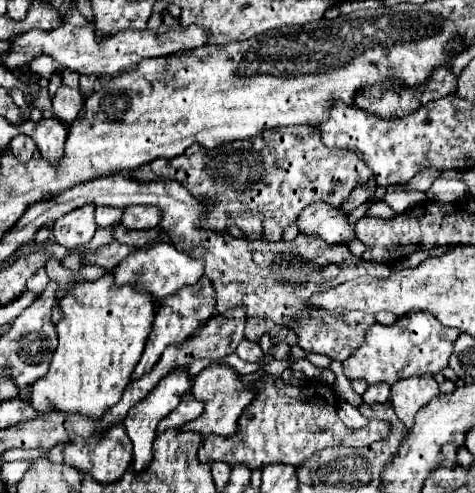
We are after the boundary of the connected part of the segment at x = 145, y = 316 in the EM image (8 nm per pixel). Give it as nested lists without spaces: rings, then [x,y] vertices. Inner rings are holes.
[[[114,270],[104,272],[98,280],[78,282],[62,300],[62,320],[56,324],[58,348],[50,362],[46,378],[36,380],[30,390],[32,404],[38,410],[62,410],[62,412],[80,412],[98,420],[112,404],[116,404],[130,382],[130,376],[144,352],[148,334],[152,332],[154,322],[154,300],[144,290],[136,290],[132,284],[118,286],[114,282]]]

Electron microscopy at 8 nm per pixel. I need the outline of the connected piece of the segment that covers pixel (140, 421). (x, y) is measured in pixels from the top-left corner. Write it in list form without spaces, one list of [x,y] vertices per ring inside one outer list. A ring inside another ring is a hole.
[[[174,368],[172,372],[168,372],[168,376],[164,376],[164,380],[160,380],[160,384],[156,384],[156,388],[152,388],[148,392],[148,396],[144,400],[140,400],[138,404],[134,404],[128,410],[128,416],[124,420],[124,428],[134,444],[134,464],[132,466],[136,470],[146,468],[152,462],[152,442],[156,438],[156,426],[164,416],[168,416],[182,402],[184,394],[190,392],[190,388],[192,388],[190,378],[192,376],[184,368]]]

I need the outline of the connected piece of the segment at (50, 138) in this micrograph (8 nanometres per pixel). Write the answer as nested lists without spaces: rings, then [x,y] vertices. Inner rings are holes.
[[[42,118],[40,122],[28,120],[28,136],[36,142],[40,154],[56,164],[56,160],[64,154],[66,140],[66,124],[58,118]]]

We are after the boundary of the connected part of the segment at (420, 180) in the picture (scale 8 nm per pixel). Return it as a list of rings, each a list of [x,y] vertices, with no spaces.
[[[422,168],[412,180],[408,180],[408,184],[404,184],[402,188],[400,188],[400,186],[390,186],[388,192],[390,192],[390,190],[422,190],[422,192],[426,192],[426,190],[432,186],[432,182],[434,182],[440,174],[442,174],[442,170],[436,170],[436,168]]]

